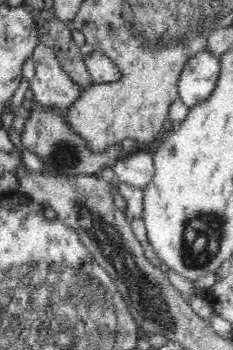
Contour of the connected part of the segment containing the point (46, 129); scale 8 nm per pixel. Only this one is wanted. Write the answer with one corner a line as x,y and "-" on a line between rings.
38,107
31,112
30,118
25,122
21,144
24,149
42,159
45,169
42,173
51,176
66,176
67,178
82,175
97,176
105,167
116,165
119,152
122,150
121,142
109,146
107,150
94,152
90,149
87,140
81,136
75,139
72,130
66,118
55,114
50,109

